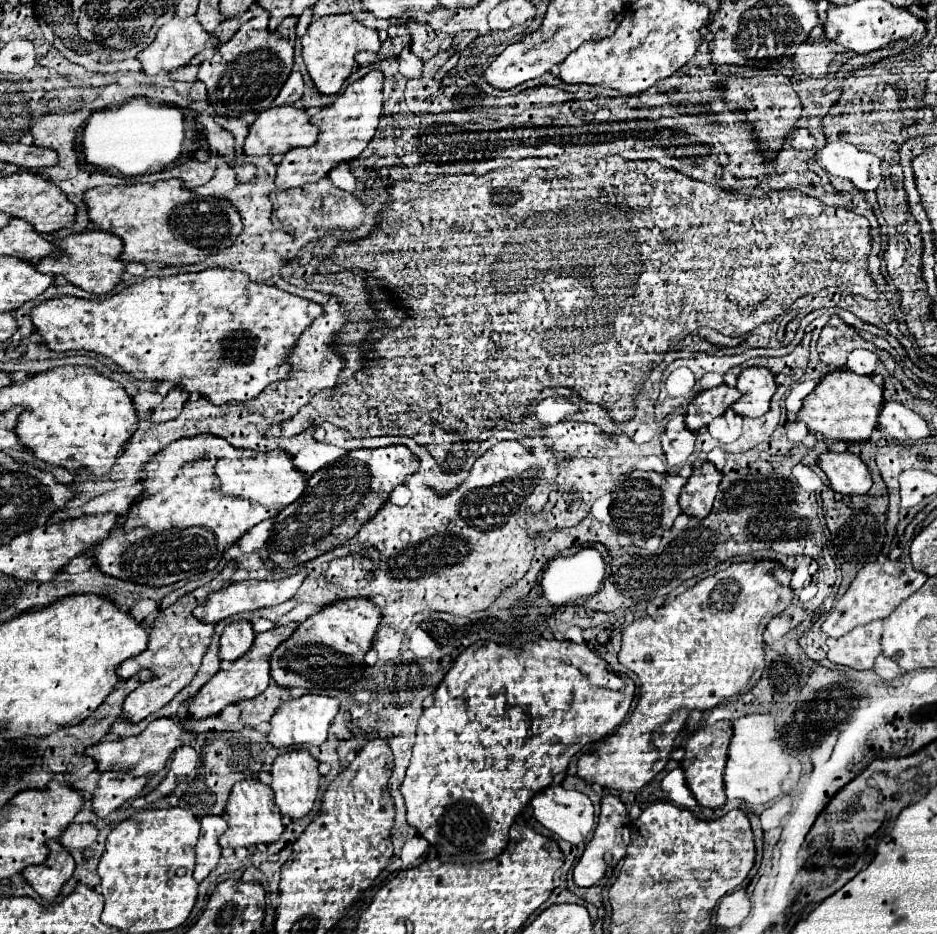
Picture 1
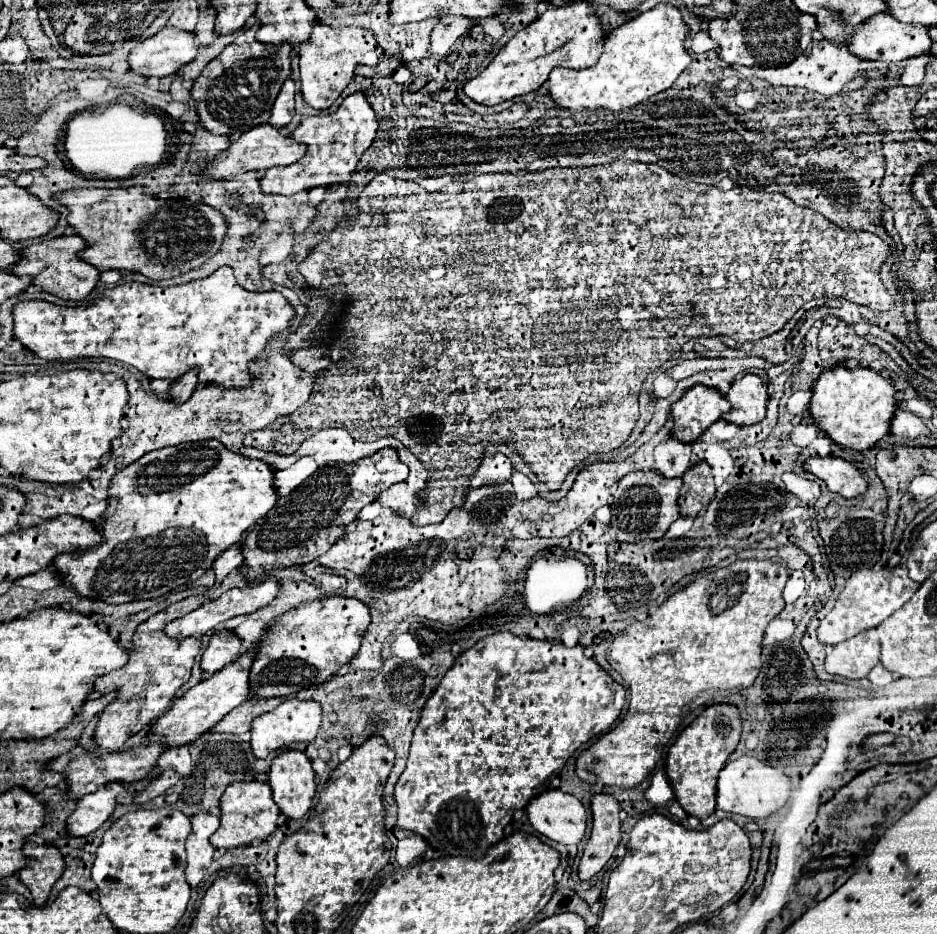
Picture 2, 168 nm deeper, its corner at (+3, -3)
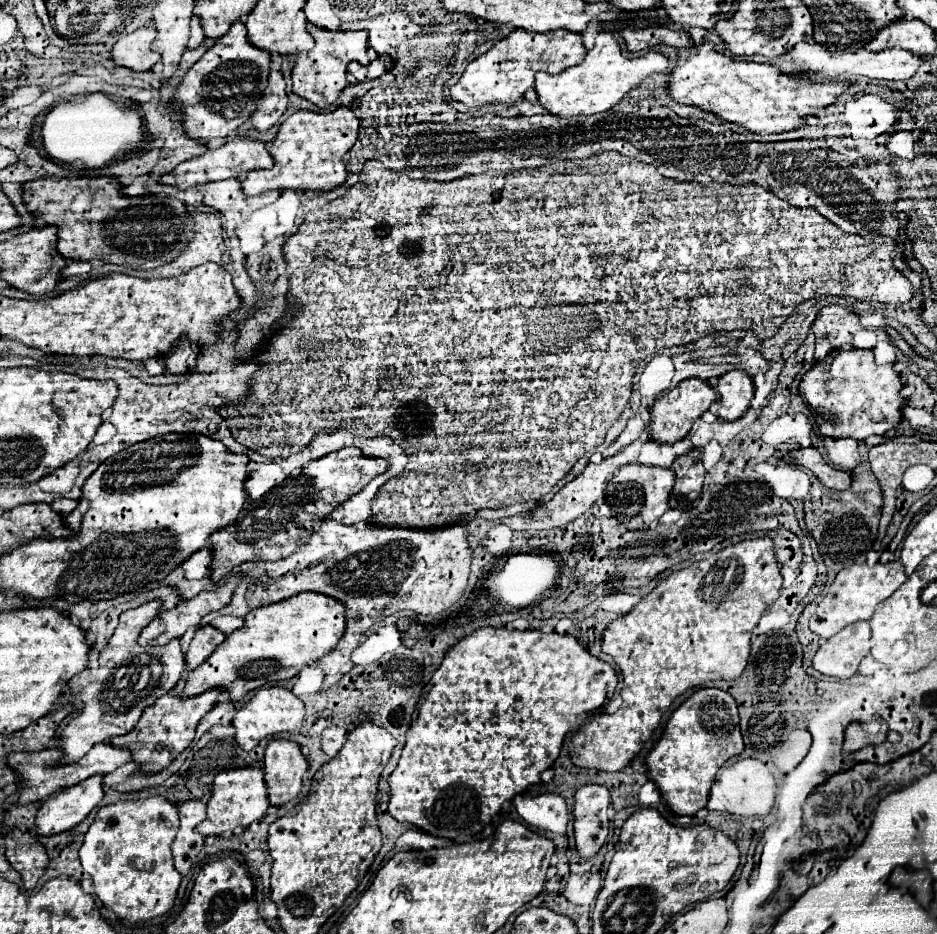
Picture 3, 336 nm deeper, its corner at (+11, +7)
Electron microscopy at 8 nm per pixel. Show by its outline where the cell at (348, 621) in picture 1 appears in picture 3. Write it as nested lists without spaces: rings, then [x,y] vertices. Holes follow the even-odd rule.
[[[302,592],[288,600],[280,600],[276,604],[252,610],[244,618],[244,626],[234,630],[232,634],[228,634],[226,640],[210,654],[210,658],[202,666],[198,666],[196,670],[192,670],[188,674],[182,696],[196,696],[210,688],[224,688],[230,692],[232,700],[242,700],[248,692],[252,692],[256,688],[294,678],[304,666],[308,666],[308,664],[320,660],[320,656],[332,652],[336,648],[338,640],[342,638],[344,630],[346,630],[346,606],[340,600],[332,600],[330,596],[324,596],[318,592]]]

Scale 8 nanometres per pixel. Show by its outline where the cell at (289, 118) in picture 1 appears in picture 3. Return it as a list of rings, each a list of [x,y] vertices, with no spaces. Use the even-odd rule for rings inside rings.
[[[236,136],[234,140],[226,142],[224,146],[220,148],[214,148],[214,150],[206,150],[204,154],[200,156],[194,156],[182,164],[178,164],[172,172],[164,174],[160,178],[162,184],[176,184],[180,186],[182,190],[190,188],[190,186],[196,186],[196,184],[204,184],[204,182],[214,182],[214,180],[224,180],[224,178],[244,178],[246,172],[250,170],[256,170],[256,168],[272,168],[274,160],[272,160],[272,154],[268,152],[268,146],[260,140],[254,140],[254,138],[244,138],[244,136]]]

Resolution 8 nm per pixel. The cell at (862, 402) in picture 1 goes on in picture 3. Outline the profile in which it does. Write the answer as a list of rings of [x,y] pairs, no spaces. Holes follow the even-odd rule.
[[[834,350],[838,352],[832,360],[828,362],[818,362],[814,364],[800,380],[800,396],[808,402],[808,406],[814,410],[816,422],[820,426],[822,436],[830,438],[854,438],[854,440],[866,440],[868,436],[884,436],[890,428],[894,428],[902,414],[900,408],[904,406],[904,400],[900,398],[900,376],[894,372],[892,364],[876,364],[874,362],[874,352],[872,350]]]

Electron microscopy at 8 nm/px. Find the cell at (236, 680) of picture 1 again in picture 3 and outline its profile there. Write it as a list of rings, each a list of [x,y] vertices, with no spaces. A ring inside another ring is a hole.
[[[212,688],[208,692],[202,692],[200,696],[190,696],[190,698],[182,698],[180,694],[168,692],[142,712],[142,716],[132,732],[112,738],[112,744],[126,746],[132,752],[132,758],[142,764],[142,770],[160,772],[194,740],[198,722],[204,718],[206,712],[210,712],[214,708],[214,704],[222,692],[224,690],[220,690],[220,688]]]

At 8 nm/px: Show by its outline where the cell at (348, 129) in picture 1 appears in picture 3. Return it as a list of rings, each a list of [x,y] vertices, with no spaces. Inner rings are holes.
[[[346,106],[328,114],[310,110],[294,112],[280,124],[276,138],[270,142],[268,150],[274,156],[274,166],[270,170],[248,172],[242,190],[248,196],[254,196],[266,190],[332,190],[342,186],[348,176],[344,156],[358,140],[358,130],[360,118],[356,118],[354,110]]]

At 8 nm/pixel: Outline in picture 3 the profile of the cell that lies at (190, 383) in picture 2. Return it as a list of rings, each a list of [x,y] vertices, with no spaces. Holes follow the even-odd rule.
[[[182,338],[176,348],[166,356],[166,368],[172,374],[184,374],[188,370],[188,356],[192,354],[192,346],[188,338]]]

